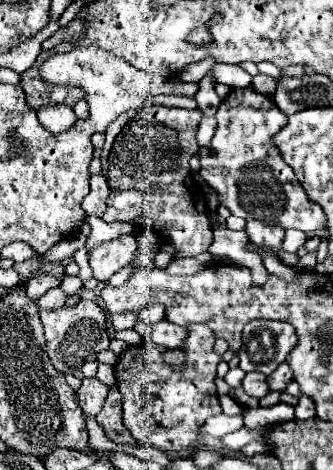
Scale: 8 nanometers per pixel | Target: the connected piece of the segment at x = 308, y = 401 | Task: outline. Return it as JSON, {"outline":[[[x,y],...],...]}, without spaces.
{"outline":[[[307,395],[299,397],[299,403],[295,407],[295,417],[297,419],[313,419],[315,417],[315,403],[311,397],[307,397]]]}

